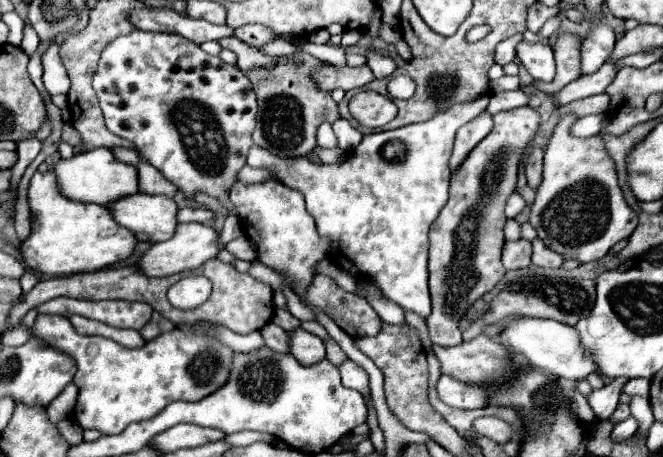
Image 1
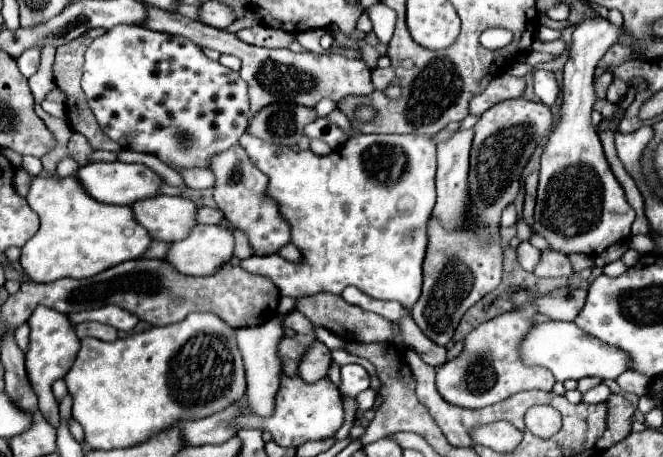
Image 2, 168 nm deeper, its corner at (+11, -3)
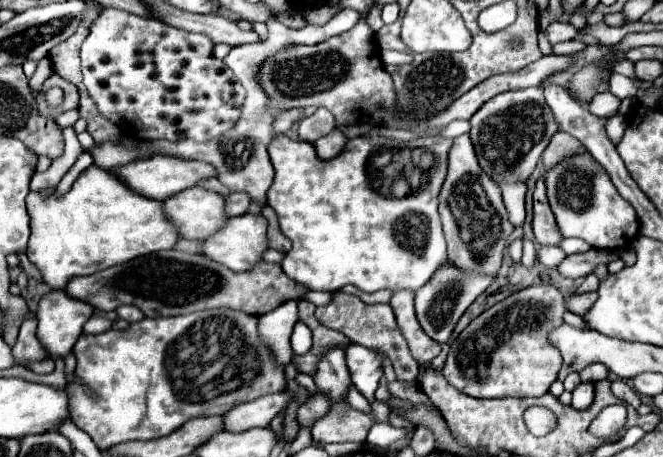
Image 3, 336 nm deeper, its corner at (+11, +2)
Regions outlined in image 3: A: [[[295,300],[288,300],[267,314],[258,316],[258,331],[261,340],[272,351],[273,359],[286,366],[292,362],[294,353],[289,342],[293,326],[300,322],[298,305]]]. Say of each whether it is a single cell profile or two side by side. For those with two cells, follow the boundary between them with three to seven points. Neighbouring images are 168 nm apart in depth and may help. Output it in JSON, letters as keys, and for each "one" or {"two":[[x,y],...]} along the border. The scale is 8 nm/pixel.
{"A":"one"}

